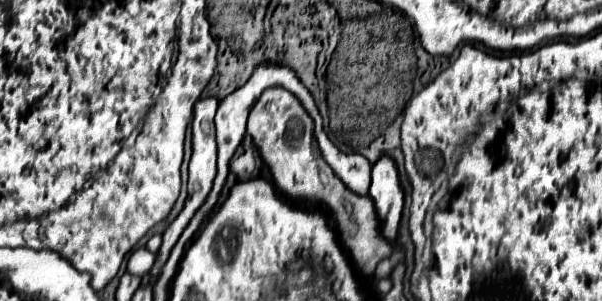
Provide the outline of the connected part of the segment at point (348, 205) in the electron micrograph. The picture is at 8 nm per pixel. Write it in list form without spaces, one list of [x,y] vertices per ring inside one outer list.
[[[275,87],[265,91],[265,95],[261,95],[261,99],[251,109],[247,133],[253,137],[259,157],[269,167],[271,177],[279,191],[283,191],[293,199],[305,199],[327,205],[337,223],[339,239],[347,249],[355,267],[361,267],[363,271],[363,247],[365,247],[365,267],[369,267],[369,271],[375,271],[375,265],[381,259],[391,257],[393,245],[385,243],[385,239],[381,239],[379,231],[375,229],[377,217],[373,215],[373,203],[369,203],[369,197],[353,195],[333,175],[331,167],[321,159],[321,153],[317,153],[317,141],[313,139],[313,119],[307,115],[301,103],[293,95],[289,95],[289,91]]]

